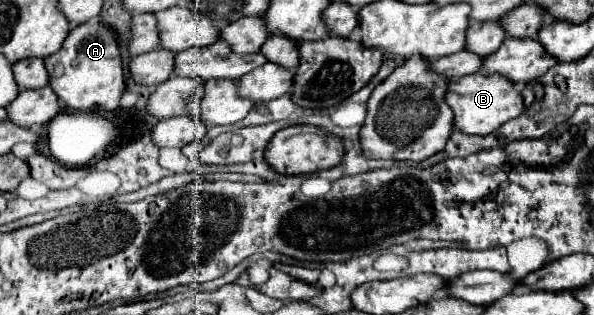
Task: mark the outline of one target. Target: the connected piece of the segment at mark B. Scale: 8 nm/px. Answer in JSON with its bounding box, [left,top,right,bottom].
[445,72,523,136]

